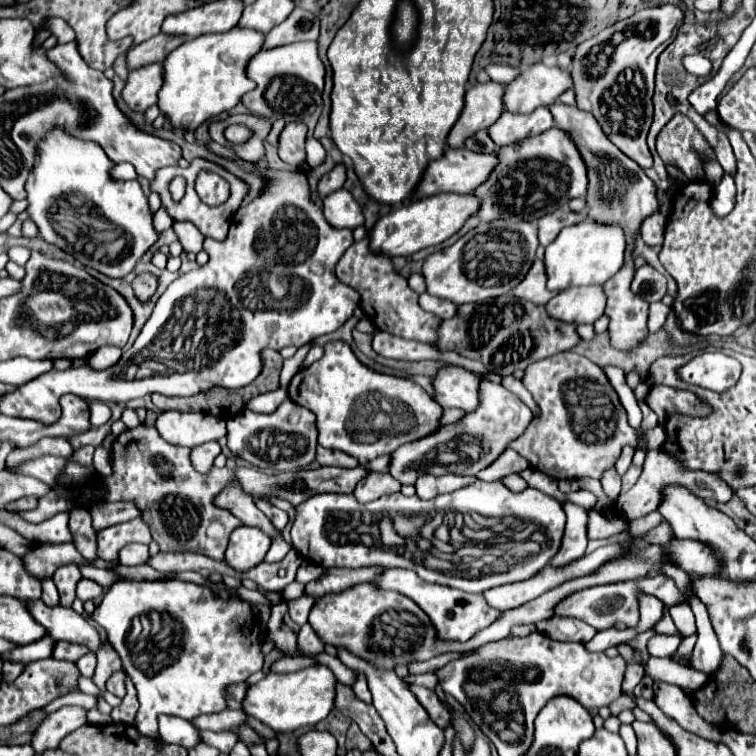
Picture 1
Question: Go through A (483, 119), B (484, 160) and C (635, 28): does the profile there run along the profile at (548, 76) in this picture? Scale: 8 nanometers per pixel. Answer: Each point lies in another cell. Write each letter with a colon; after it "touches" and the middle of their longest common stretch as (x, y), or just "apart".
A: touches (503, 97)
B: apart
C: touches (571, 78)

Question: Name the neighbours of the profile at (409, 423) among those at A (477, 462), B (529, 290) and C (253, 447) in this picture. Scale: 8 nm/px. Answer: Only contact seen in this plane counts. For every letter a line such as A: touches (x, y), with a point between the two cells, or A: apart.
A: touches (416, 439)
B: apart
C: touches (311, 412)

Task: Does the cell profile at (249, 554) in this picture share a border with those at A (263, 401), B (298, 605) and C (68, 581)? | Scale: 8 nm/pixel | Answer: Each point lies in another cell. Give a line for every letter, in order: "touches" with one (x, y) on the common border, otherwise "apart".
A: apart
B: apart
C: apart

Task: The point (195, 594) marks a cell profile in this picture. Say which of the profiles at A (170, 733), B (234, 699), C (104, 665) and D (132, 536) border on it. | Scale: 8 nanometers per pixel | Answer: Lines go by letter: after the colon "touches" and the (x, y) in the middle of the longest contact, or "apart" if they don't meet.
A: touches (168, 715)
B: touches (226, 690)
C: touches (116, 653)
D: apart

